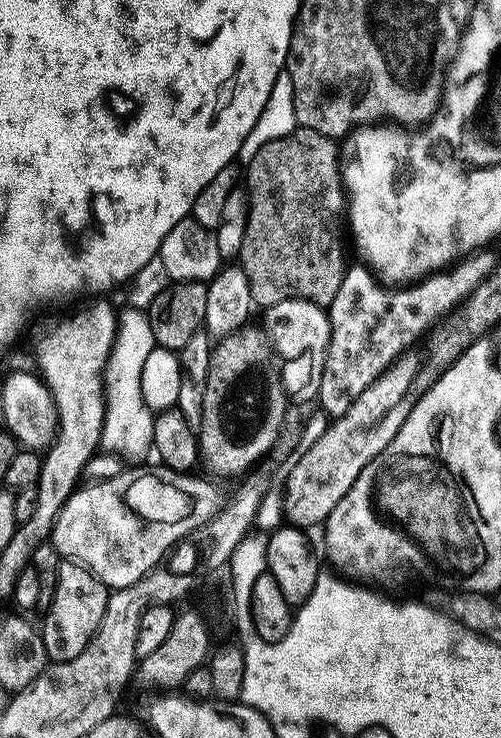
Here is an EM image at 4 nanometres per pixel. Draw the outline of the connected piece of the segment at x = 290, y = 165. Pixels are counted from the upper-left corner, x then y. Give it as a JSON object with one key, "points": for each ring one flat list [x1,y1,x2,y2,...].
{"points":[[297,126,285,137,266,142,254,154,253,160,246,164,246,170,248,170,248,184,246,183,248,217,246,218,246,238,242,238,238,262,250,282,252,303,259,307,261,304,261,309,270,309,278,302,286,302,287,300,313,300,318,305,327,306,332,303,334,294,338,294,338,286,342,286,342,278,350,267,350,259,348,260,347,254,344,253,344,236,346,240,346,185,342,171,342,159,340,160,340,152,336,149,336,144,337,141,331,136,318,134,318,130]]}

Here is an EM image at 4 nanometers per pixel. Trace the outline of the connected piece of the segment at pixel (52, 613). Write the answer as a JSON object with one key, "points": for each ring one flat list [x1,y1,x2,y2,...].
{"points":[[75,562,61,563,56,571,56,589,47,601,48,613,44,616,44,625,38,628,49,661,73,660,86,650,106,614,109,595,110,589,91,570]]}

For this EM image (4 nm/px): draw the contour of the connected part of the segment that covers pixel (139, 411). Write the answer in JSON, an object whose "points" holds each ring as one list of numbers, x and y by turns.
{"points":[[128,306,125,309,116,321,116,338,108,356,108,365,104,368,104,425,100,435,100,448,121,458,140,456,152,448,154,416,143,402,140,381,146,358,152,348,157,347,147,315,139,308]]}

